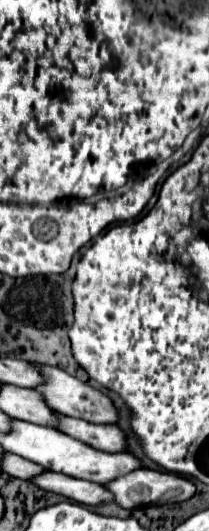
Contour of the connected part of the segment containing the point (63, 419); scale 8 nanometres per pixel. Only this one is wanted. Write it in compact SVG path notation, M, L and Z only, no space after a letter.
M56 415L56 429L106 453L120 453L124 451L126 437L116 425L98 425L88 423L84 419L74 419L68 415Z

